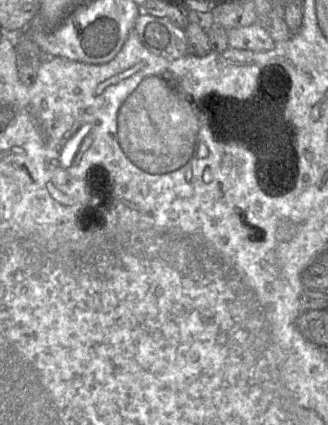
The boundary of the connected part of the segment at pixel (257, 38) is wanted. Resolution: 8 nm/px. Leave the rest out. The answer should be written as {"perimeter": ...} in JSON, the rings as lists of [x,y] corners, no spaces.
{"perimeter":[[[259,23],[227,30],[227,36],[229,47],[235,49],[268,51],[275,47],[275,42]]]}

